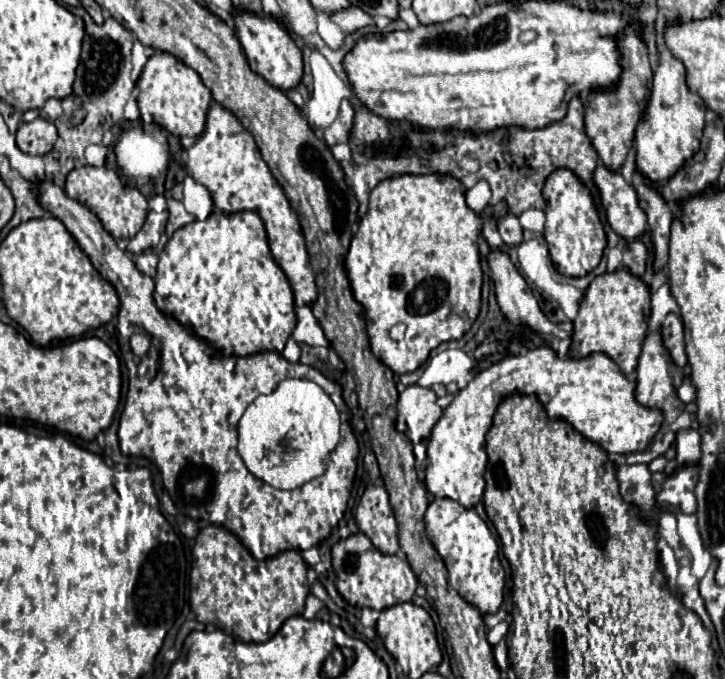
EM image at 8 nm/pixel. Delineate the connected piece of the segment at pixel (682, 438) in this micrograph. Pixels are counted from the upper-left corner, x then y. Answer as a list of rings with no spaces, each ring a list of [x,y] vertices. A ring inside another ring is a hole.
[[[692,428],[676,434],[676,460],[678,464],[696,464],[700,458],[700,434]]]

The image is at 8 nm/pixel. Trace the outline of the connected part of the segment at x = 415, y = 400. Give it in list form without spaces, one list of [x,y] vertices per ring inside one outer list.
[[[412,384],[406,386],[404,392],[400,392],[398,402],[396,402],[396,410],[398,410],[398,424],[402,428],[402,432],[416,444],[422,442],[430,436],[434,424],[438,422],[438,418],[442,416],[442,408],[436,404],[436,394],[432,388],[424,388],[420,384]]]

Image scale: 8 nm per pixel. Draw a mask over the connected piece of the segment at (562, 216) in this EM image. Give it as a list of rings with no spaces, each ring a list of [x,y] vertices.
[[[560,168],[546,178],[542,194],[546,200],[544,240],[548,244],[550,260],[556,268],[556,272],[560,272],[564,276],[572,276],[572,278],[586,276],[590,270],[594,270],[598,266],[602,252],[606,248],[604,226],[600,222],[600,216],[596,212],[590,192],[584,188],[584,184],[576,178],[574,172]]]

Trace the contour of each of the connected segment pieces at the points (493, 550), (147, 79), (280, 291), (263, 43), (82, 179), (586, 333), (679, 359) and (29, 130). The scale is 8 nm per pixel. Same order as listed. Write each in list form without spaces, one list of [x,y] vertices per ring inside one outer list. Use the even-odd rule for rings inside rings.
[[[436,498],[428,506],[424,520],[426,520],[426,534],[428,534],[430,542],[434,544],[434,548],[438,550],[440,558],[444,560],[444,564],[448,568],[452,588],[468,604],[476,606],[482,614],[494,614],[500,608],[502,596],[504,596],[504,572],[502,572],[502,564],[500,564],[500,558],[498,558],[498,544],[496,544],[492,532],[488,530],[486,522],[476,514],[474,508],[464,508],[452,498]]]
[[[156,52],[148,58],[138,80],[138,106],[142,122],[160,124],[174,136],[200,136],[206,124],[206,112],[212,104],[210,90],[202,84],[200,76],[168,52]]]
[[[214,210],[204,222],[196,220],[176,230],[160,254],[154,282],[156,306],[186,326],[194,336],[206,340],[222,356],[250,356],[264,350],[282,352],[296,326],[292,288],[282,268],[274,262],[264,222],[256,212],[224,214]]]
[[[236,10],[234,22],[236,22],[238,40],[242,44],[242,50],[248,58],[252,70],[256,74],[264,76],[266,82],[270,82],[278,90],[286,92],[286,90],[296,88],[300,84],[302,76],[304,76],[302,52],[294,44],[292,36],[286,32],[286,28],[280,26],[274,18],[266,18],[266,16],[258,16],[258,14],[252,14],[252,12],[242,12],[242,10]]]
[[[105,165],[102,168],[96,168],[96,166],[74,168],[66,177],[64,190],[70,198],[88,206],[100,218],[104,230],[110,232],[114,238],[130,240],[146,220],[146,212],[148,212],[146,198],[136,188],[124,186],[118,174]]]
[[[616,270],[612,274],[596,276],[580,302],[578,316],[574,318],[572,332],[572,358],[584,358],[590,352],[602,352],[610,356],[624,376],[636,370],[642,342],[648,328],[650,316],[650,290],[648,286],[632,276],[628,270]]]
[[[668,314],[666,320],[660,326],[662,342],[666,350],[670,352],[676,366],[686,366],[686,348],[684,348],[684,330],[682,330],[682,318],[678,314]]]
[[[36,118],[32,122],[22,122],[16,132],[16,144],[26,154],[46,154],[52,150],[58,138],[56,126],[46,118]]]

